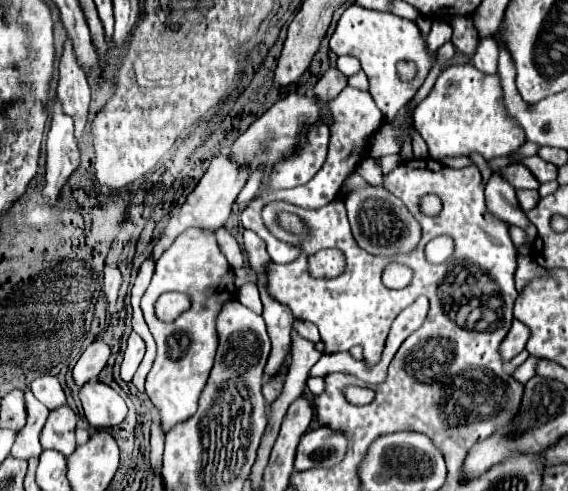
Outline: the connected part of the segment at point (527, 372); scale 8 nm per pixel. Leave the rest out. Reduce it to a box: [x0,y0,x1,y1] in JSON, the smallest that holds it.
[513,356,539,382]

